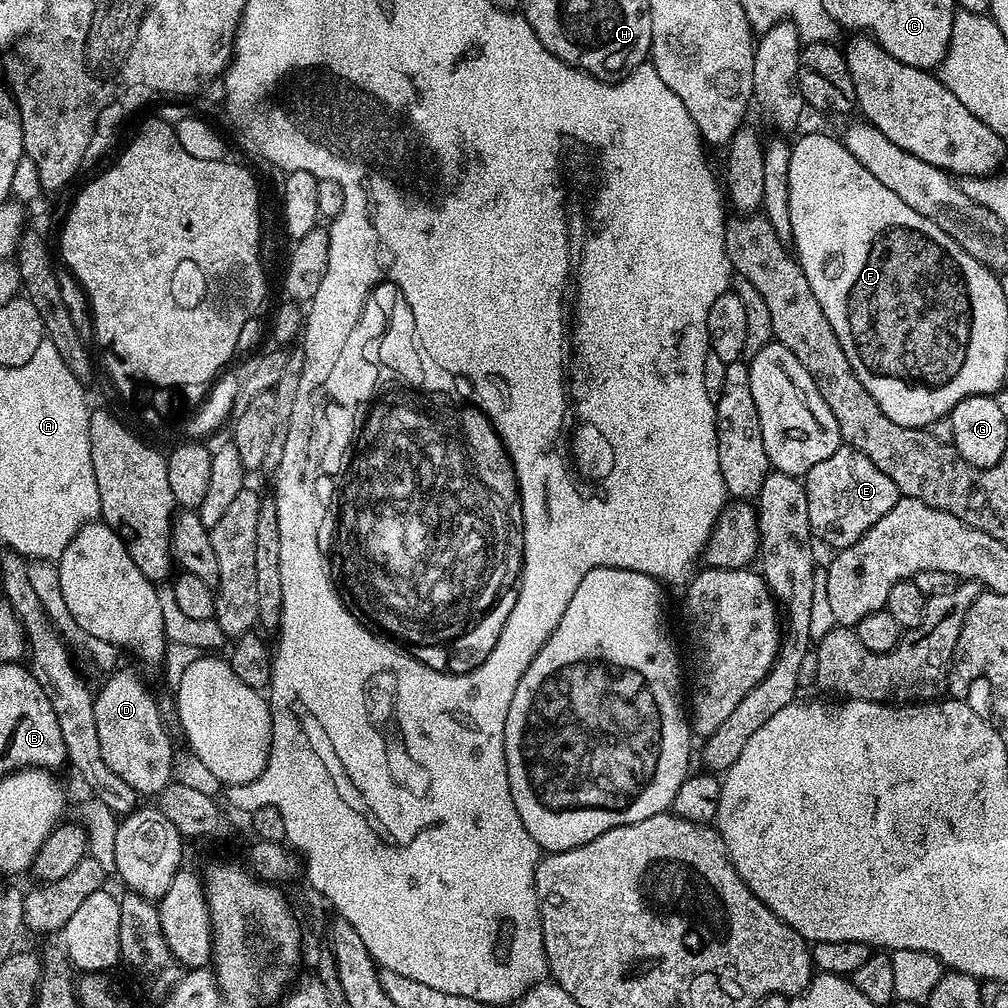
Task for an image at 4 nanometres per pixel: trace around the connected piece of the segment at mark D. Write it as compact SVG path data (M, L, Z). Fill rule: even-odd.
M117 667L107 673L108 681L94 692L94 726L98 726L98 746L102 748L102 758L118 778L132 786L138 794L144 792L159 793L173 779L172 776L172 740L168 737L161 715L157 697L148 693L144 680L132 668Z

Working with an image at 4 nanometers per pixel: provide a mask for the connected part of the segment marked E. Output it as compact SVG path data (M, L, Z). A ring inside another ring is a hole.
M842 444L804 477L811 530L834 550L853 545L879 518L888 514L900 499L897 486L860 451Z

